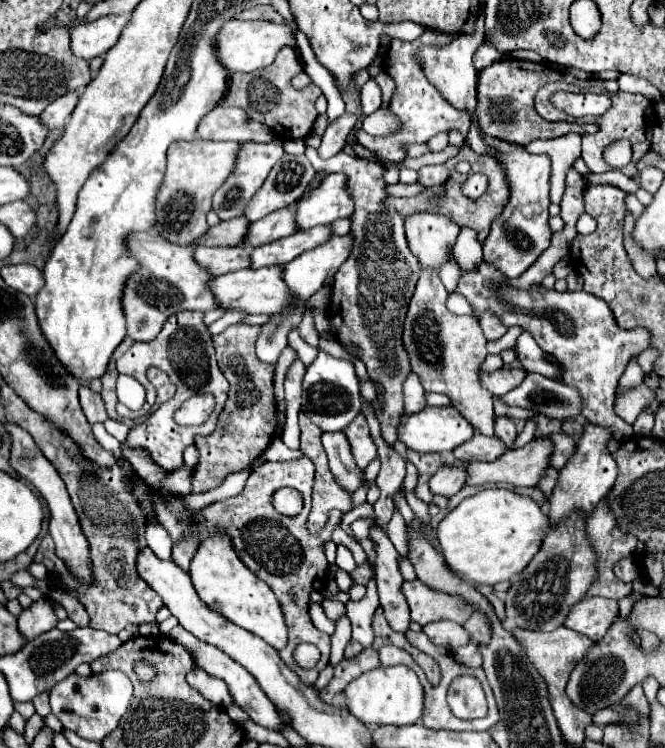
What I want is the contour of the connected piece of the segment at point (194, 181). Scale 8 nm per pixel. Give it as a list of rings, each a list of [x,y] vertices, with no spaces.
[[[201,139],[171,143],[167,151],[165,181],[157,195],[157,231],[161,237],[177,245],[195,247],[197,239],[201,239],[209,229],[205,217],[211,211],[211,197],[225,183],[229,173],[233,173],[239,147],[239,143]]]

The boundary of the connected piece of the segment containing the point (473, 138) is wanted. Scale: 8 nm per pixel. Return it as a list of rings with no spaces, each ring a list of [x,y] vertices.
[[[471,121],[471,129],[469,129],[469,133],[467,133],[467,137],[465,137],[465,143],[477,153],[477,155],[491,155],[491,157],[499,157],[501,153],[497,153],[495,149],[489,149],[485,143],[483,143],[483,139],[481,139],[481,133],[479,133],[479,129],[477,129],[477,124],[475,121]]]

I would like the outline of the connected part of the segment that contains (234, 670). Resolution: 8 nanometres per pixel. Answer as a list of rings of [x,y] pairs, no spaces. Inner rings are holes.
[[[177,625],[177,627],[171,629],[171,639],[177,641],[177,643],[181,643],[181,645],[185,645],[187,649],[191,649],[191,651],[193,651],[193,657],[195,657],[195,661],[197,661],[197,665],[199,665],[203,671],[207,671],[207,673],[211,673],[211,675],[223,679],[223,681],[227,683],[229,693],[233,695],[235,703],[237,703],[243,711],[247,711],[249,717],[251,717],[257,725],[263,725],[263,727],[267,727],[267,729],[271,729],[271,731],[281,731],[281,727],[287,725],[285,721],[281,721],[281,717],[279,717],[275,705],[269,701],[269,697],[267,697],[265,691],[259,687],[259,683],[255,681],[255,677],[253,677],[243,665],[239,665],[237,661],[233,661],[233,659],[231,659],[229,655],[225,655],[221,649],[217,649],[217,647],[213,647],[213,645],[207,645],[207,643],[203,643],[203,641],[199,641],[199,639],[195,639],[195,637],[193,637],[189,631],[185,631],[181,625]]]

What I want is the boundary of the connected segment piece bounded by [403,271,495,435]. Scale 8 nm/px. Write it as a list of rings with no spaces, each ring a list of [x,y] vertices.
[[[423,271],[409,311],[403,323],[403,345],[411,359],[411,371],[417,373],[427,393],[445,393],[451,397],[453,407],[459,409],[469,423],[483,435],[493,435],[493,401],[491,393],[479,383],[479,365],[487,357],[485,337],[477,317],[453,315],[447,307],[447,291],[433,271]]]

